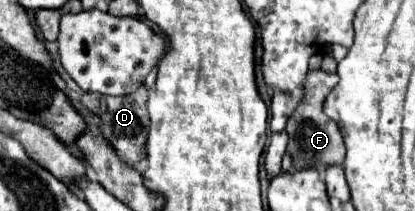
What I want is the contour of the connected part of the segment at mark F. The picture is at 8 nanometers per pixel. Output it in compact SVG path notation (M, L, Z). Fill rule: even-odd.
M308 71L306 95L286 125L286 131L290 135L288 153L294 159L294 169L304 169L304 167L324 169L328 165L338 165L344 161L346 147L342 141L342 133L338 125L330 117L326 117L326 113L322 111L324 99L328 97L328 93L334 89L336 83L338 83L338 75L330 75L324 71Z

